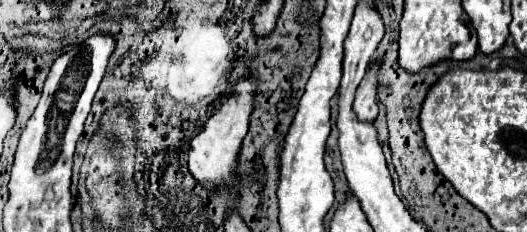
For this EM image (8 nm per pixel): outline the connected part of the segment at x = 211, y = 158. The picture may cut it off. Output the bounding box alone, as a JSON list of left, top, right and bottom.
[188,78,254,188]

